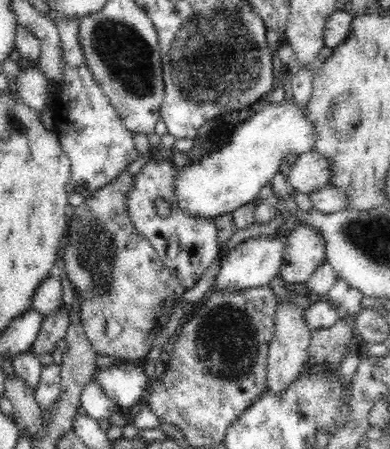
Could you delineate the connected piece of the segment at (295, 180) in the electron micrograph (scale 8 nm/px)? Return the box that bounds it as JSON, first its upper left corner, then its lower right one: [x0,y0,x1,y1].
[287,151,331,193]

